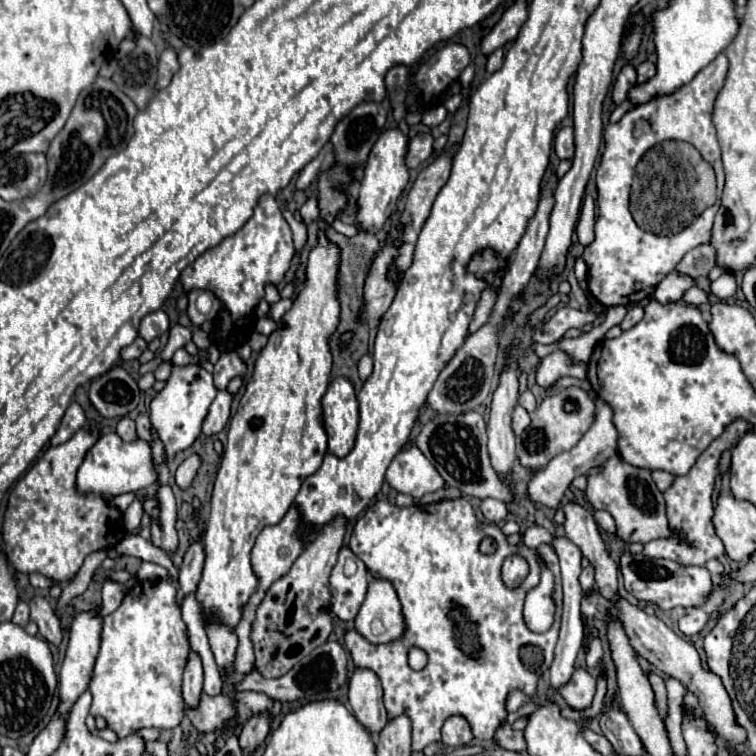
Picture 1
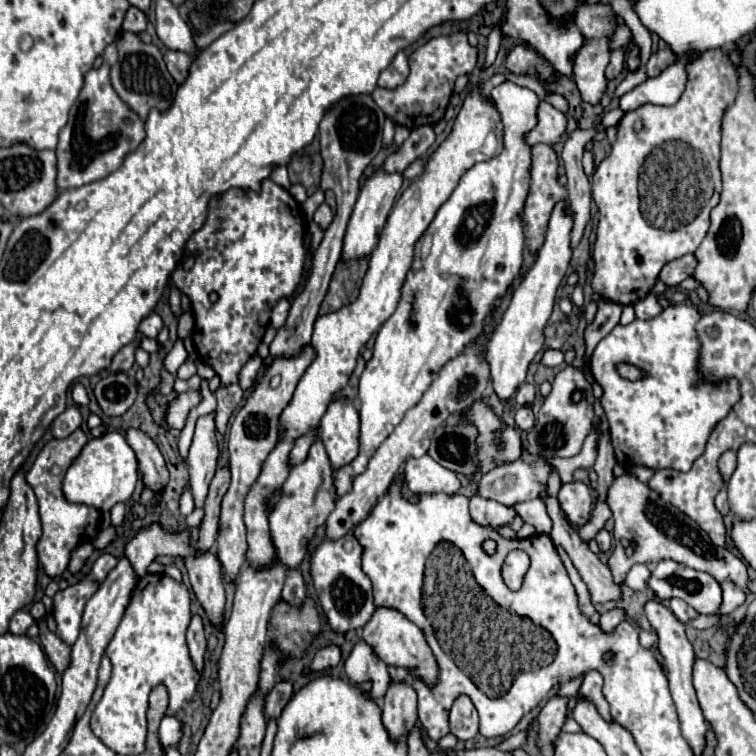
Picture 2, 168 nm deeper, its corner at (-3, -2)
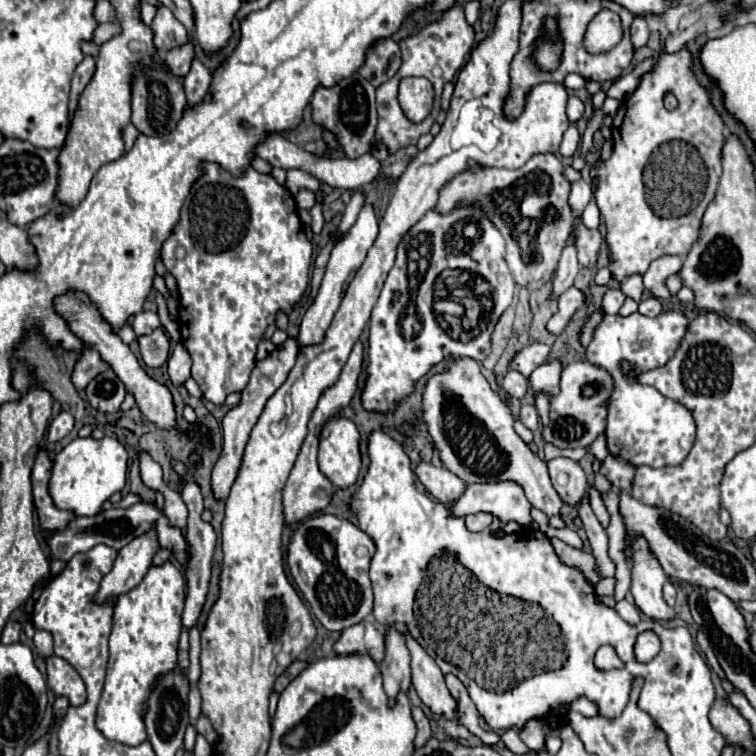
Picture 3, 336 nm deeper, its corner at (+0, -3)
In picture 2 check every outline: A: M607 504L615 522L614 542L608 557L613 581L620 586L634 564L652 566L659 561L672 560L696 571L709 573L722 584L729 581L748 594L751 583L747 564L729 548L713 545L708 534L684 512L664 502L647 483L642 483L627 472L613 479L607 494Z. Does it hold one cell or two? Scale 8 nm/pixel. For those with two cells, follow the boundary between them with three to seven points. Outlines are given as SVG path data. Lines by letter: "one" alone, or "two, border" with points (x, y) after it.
A: one

